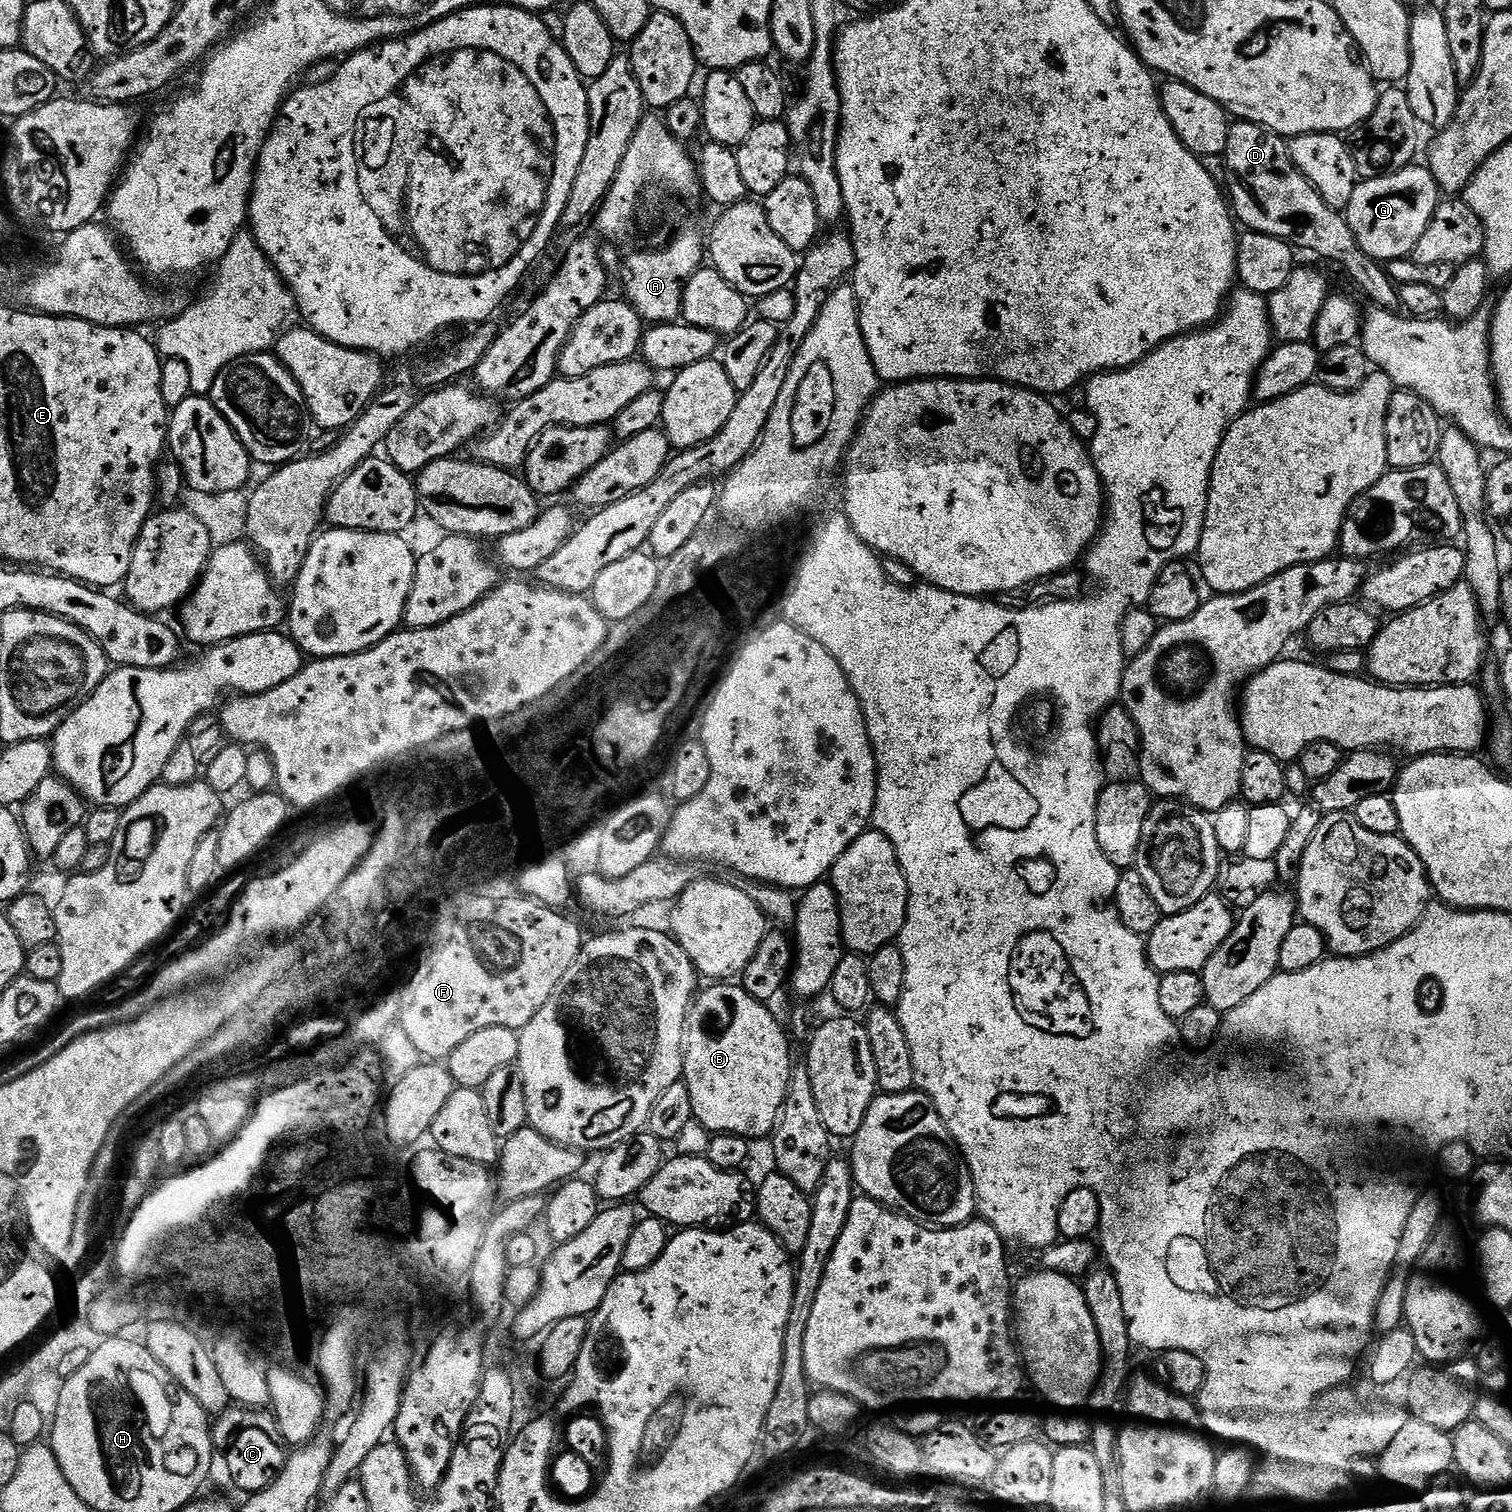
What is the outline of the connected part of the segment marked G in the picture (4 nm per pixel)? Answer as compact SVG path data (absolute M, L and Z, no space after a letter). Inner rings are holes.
M1409 166L1389 176L1360 180L1346 209L1346 219L1358 246L1367 256L1387 262L1411 257L1418 238L1430 226L1442 193L1434 182L1434 174L1426 166Z

